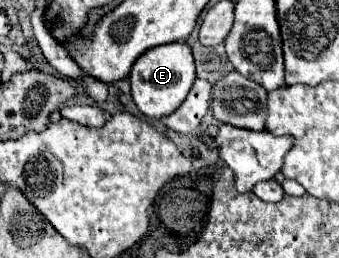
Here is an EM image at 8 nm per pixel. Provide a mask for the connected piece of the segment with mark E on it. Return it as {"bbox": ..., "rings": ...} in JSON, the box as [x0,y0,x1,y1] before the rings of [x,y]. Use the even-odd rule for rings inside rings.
{"bbox":[130,43,194,119],"rings":[[[168,43],[164,47],[152,47],[152,51],[146,51],[144,55],[140,55],[140,59],[136,59],[136,67],[132,67],[130,71],[132,99],[146,117],[162,119],[174,113],[180,103],[184,103],[194,79],[194,57],[186,43]]]}

